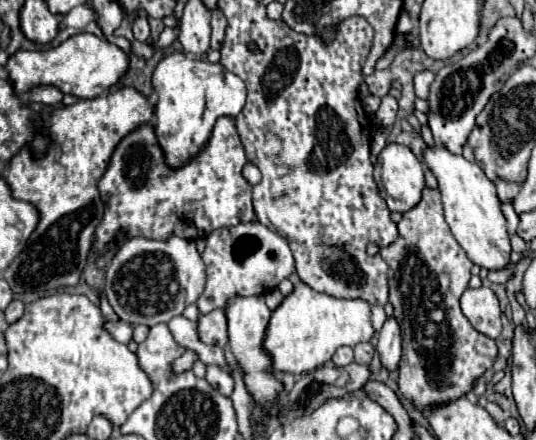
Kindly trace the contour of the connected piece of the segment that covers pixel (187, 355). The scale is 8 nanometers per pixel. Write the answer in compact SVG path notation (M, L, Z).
M185 351L185 353L173 363L173 371L179 373L179 371L187 371L187 369L191 369L191 365L193 365L195 359L197 359L197 355L195 355L193 351Z

